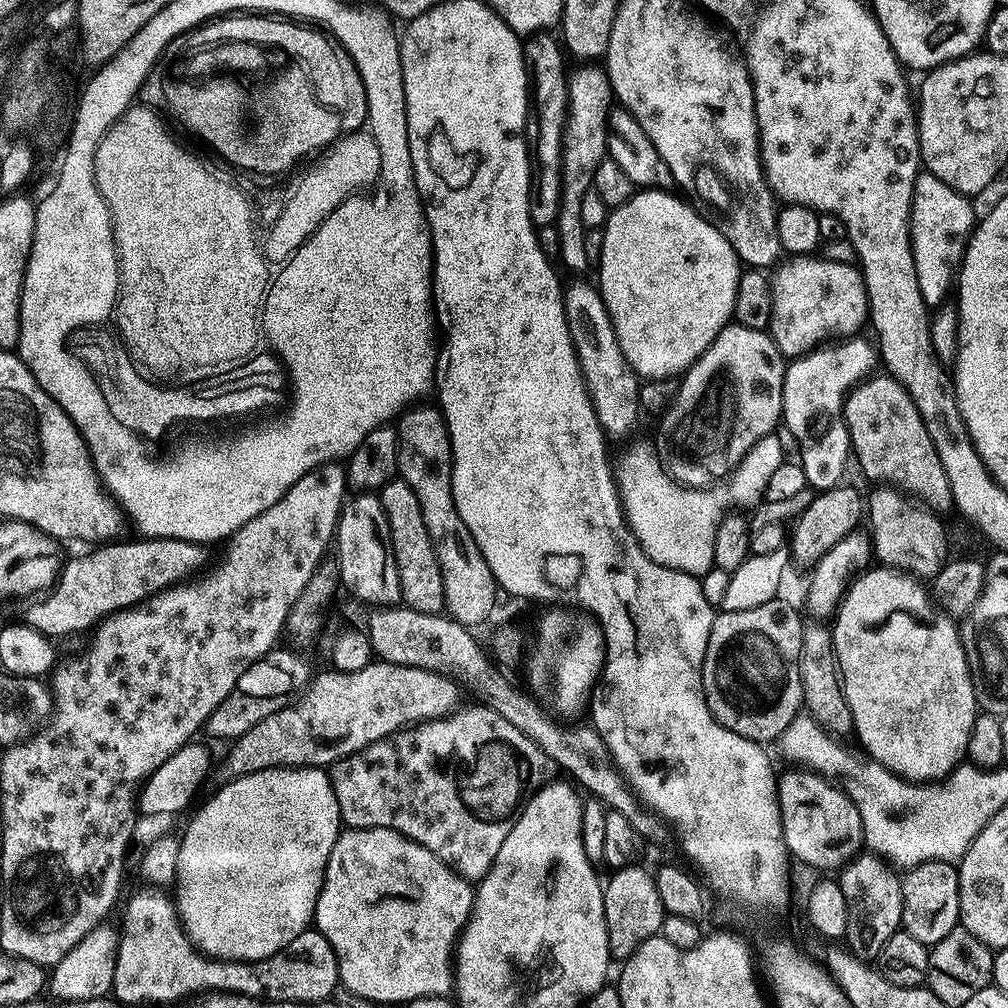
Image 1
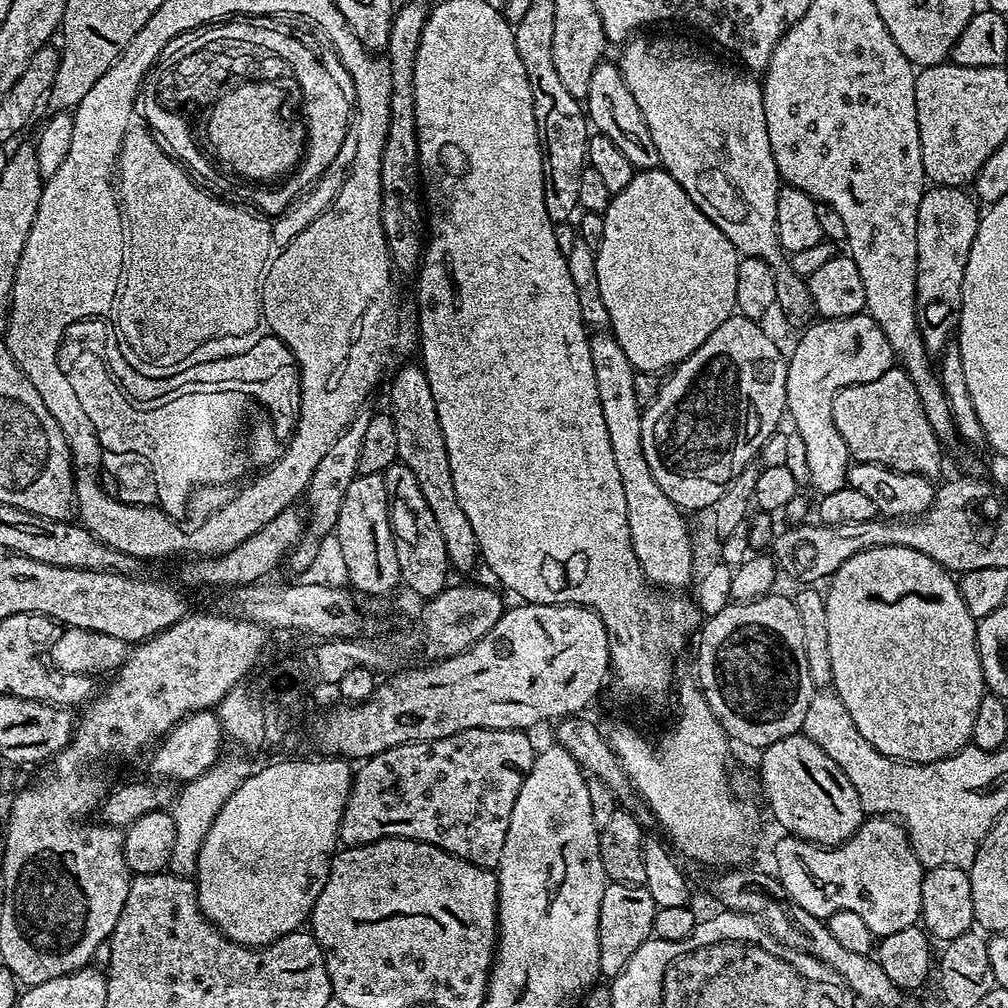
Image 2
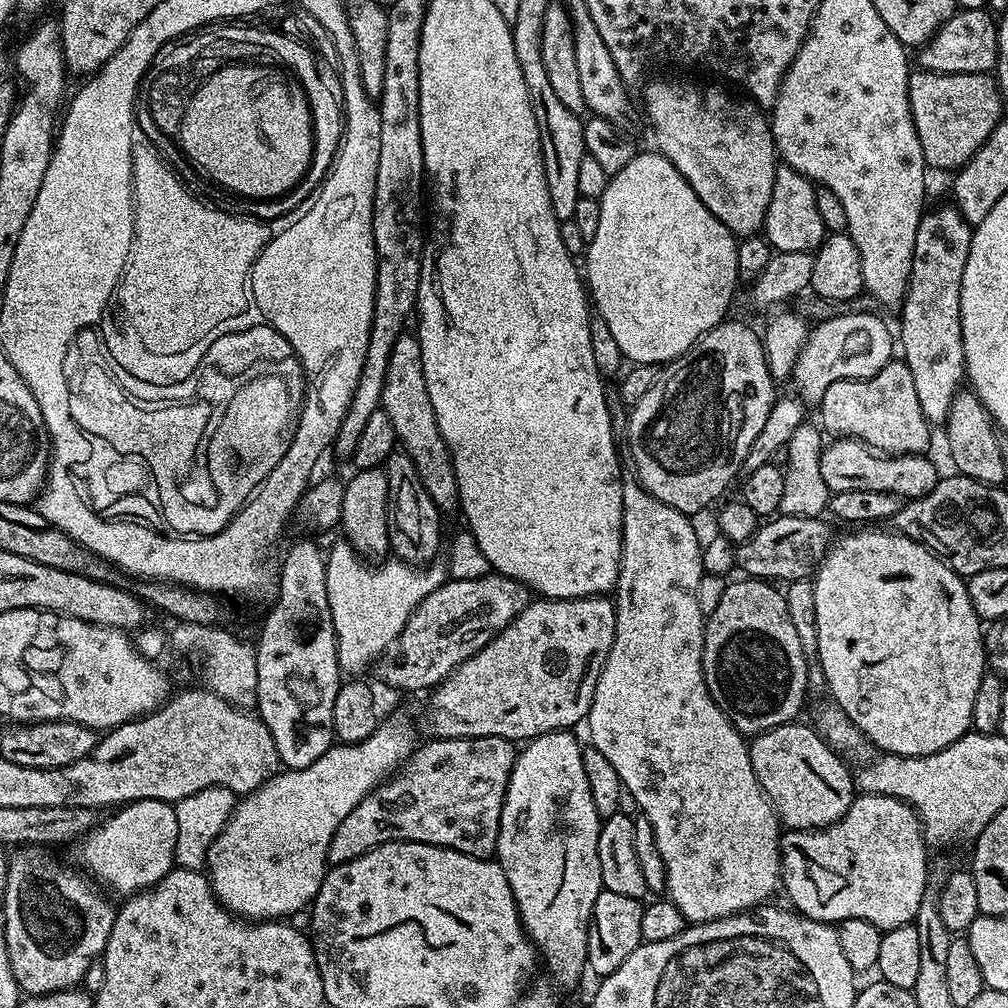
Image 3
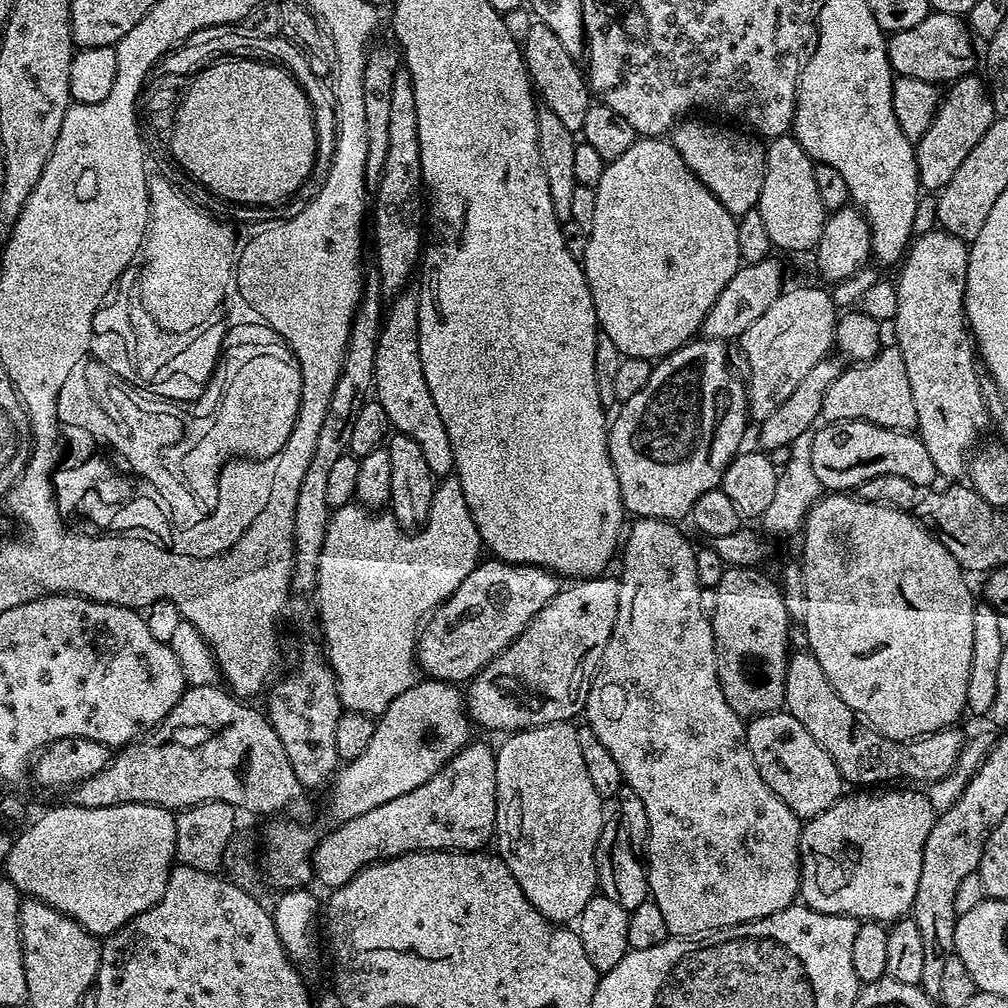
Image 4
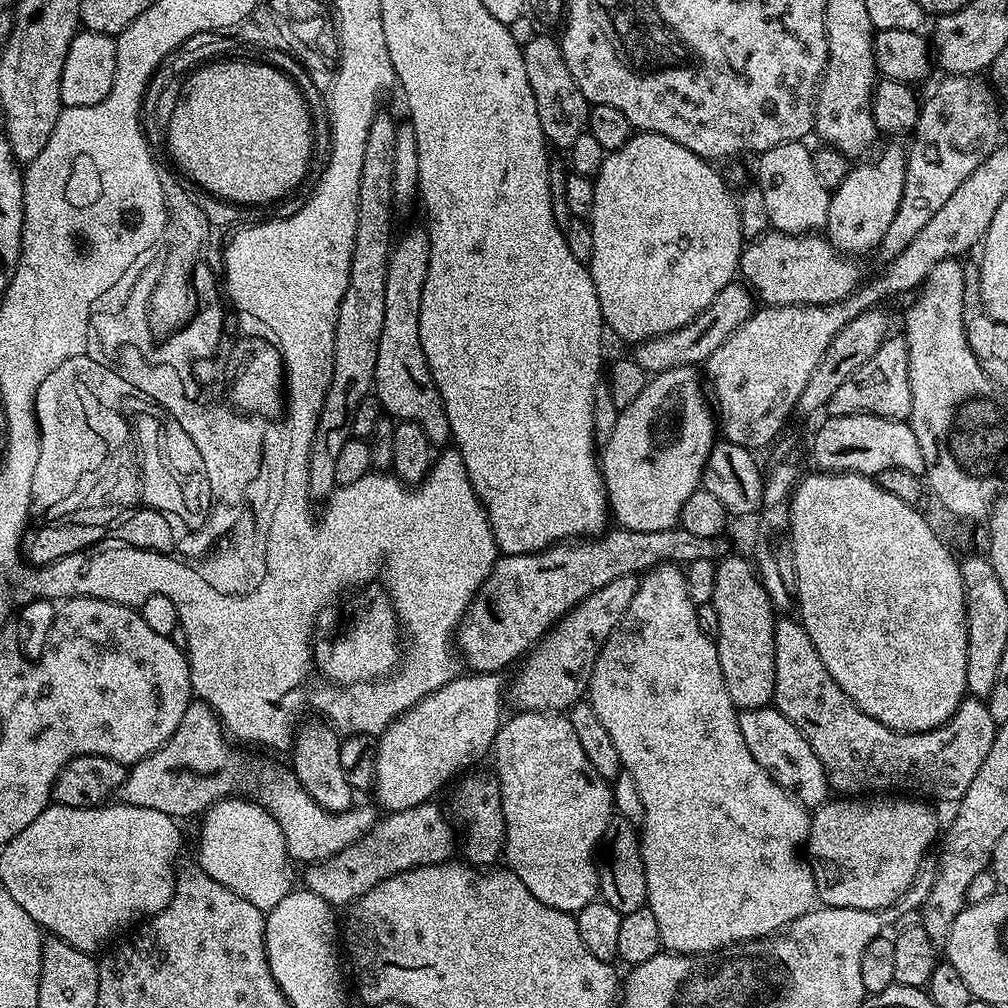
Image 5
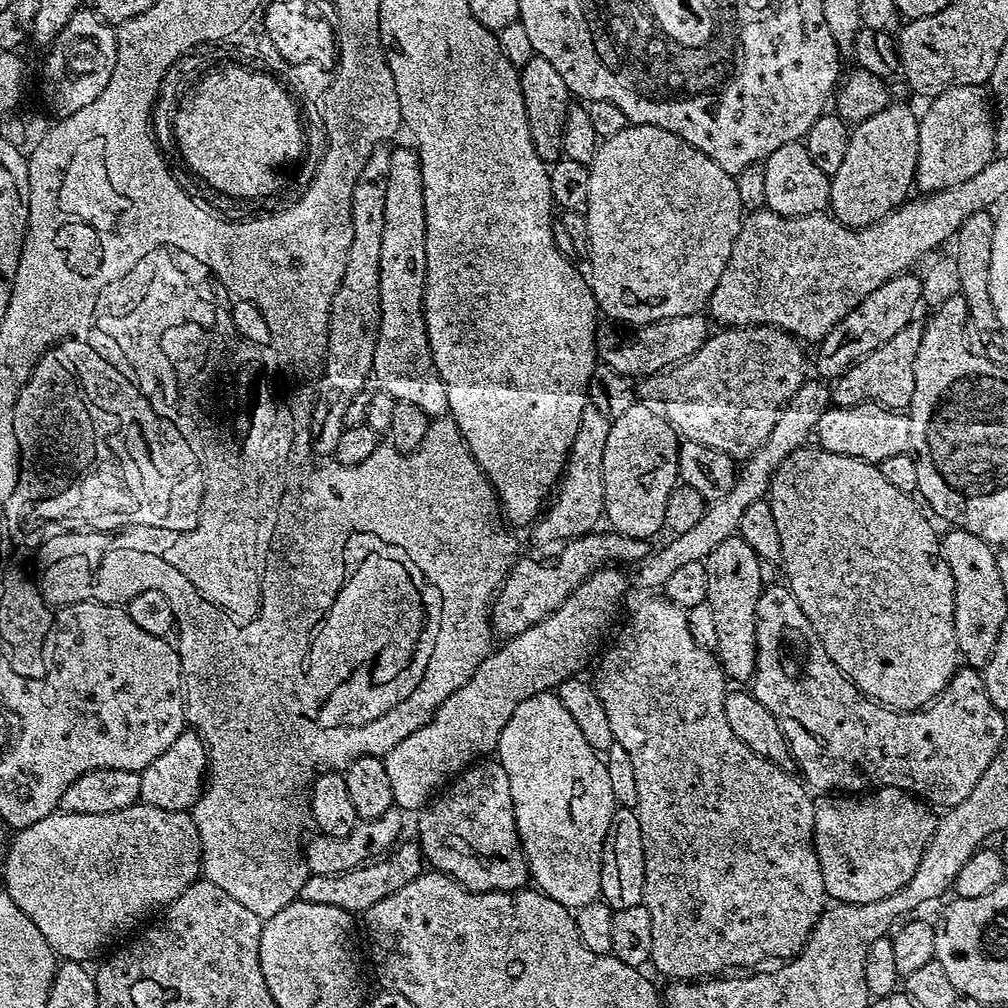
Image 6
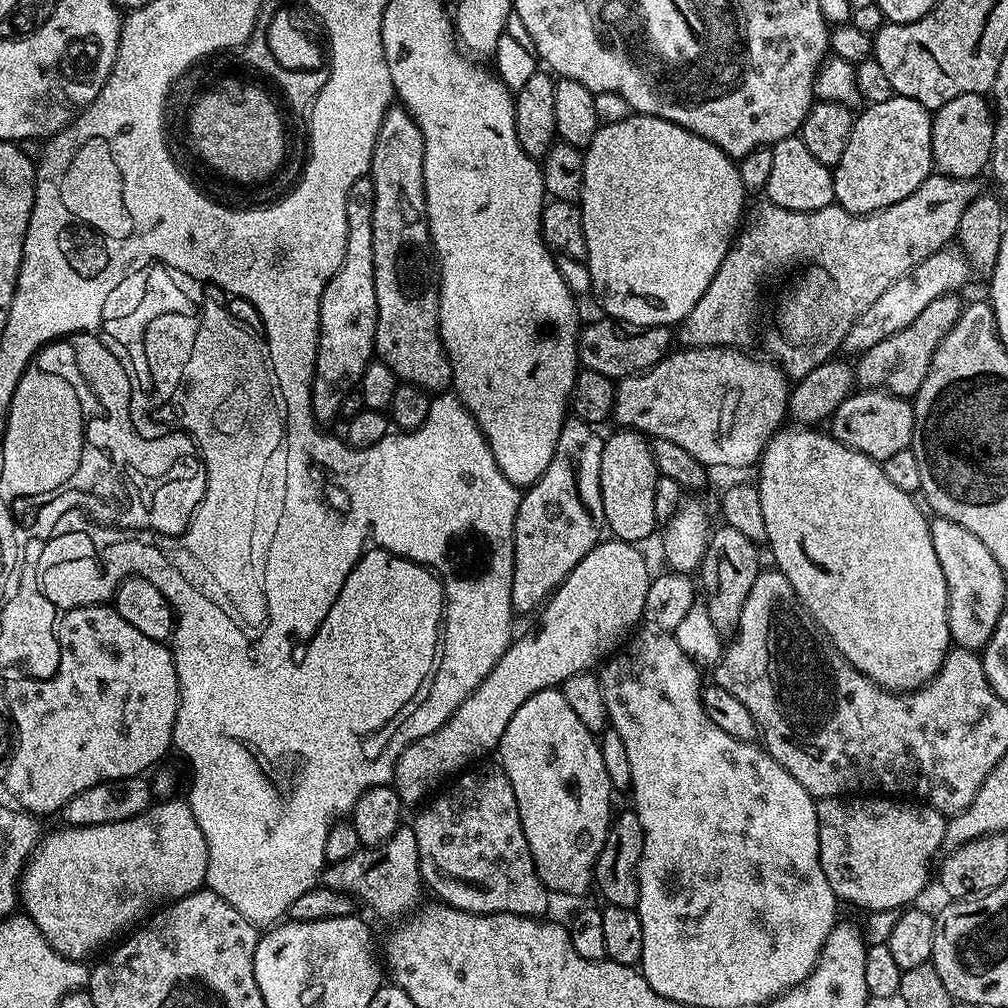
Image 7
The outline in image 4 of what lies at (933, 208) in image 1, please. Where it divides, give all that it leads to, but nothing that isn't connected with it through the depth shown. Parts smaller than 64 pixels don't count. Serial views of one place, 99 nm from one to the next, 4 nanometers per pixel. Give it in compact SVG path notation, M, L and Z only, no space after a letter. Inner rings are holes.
M935 231L919 233L899 265L894 344L906 362L919 438L941 477L960 478L981 439L980 431L987 429L990 421L980 392L978 356L964 318L969 245L954 234Z

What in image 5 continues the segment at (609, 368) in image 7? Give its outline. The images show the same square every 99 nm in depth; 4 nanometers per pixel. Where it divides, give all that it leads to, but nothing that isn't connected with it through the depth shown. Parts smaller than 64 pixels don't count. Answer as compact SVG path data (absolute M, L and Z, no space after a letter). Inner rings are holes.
M730 283L717 294L714 302L710 302L710 306L706 306L706 310L702 310L702 314L686 322L686 326L639 341L635 345L634 358L638 366L642 366L649 374L665 372L678 366L703 365L714 354L714 350L718 350L718 346L722 346L722 342L726 342L726 338L730 338L730 334L738 330L738 326L742 326L752 317L753 311L753 293L743 283Z

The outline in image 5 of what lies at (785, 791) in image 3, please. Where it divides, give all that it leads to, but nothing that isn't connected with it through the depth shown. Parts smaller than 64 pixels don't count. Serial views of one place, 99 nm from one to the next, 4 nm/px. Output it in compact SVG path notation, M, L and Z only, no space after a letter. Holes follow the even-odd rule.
M775 706L746 708L739 713L739 717L742 738L746 738L746 750L754 754L754 762L758 762L758 766L762 766L762 770L778 782L778 786L792 793L805 806L819 806L829 799L826 770L794 722L785 718Z

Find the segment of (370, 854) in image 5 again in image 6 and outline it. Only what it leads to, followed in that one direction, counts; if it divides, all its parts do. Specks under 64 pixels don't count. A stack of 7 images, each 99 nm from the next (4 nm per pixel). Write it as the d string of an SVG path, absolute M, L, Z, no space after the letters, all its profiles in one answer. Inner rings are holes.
M415 839L406 840L397 843L394 850L387 854L373 858L367 864L361 864L348 872L333 876L309 875L308 880L305 879L300 885L299 899L318 902L318 906L338 906L353 914L367 912L370 906L374 906L374 902L382 902L382 898L394 894L394 890L402 890L406 882L414 882L414 878L418 878L425 871L426 861L419 843Z

